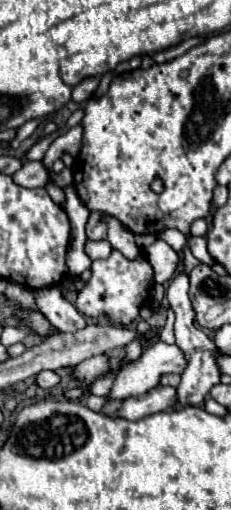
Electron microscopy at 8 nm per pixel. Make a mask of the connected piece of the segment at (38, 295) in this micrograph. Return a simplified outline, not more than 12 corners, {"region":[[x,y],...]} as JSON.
{"region":[[57,287],[35,293],[39,311],[59,331],[75,333],[85,317]]}

